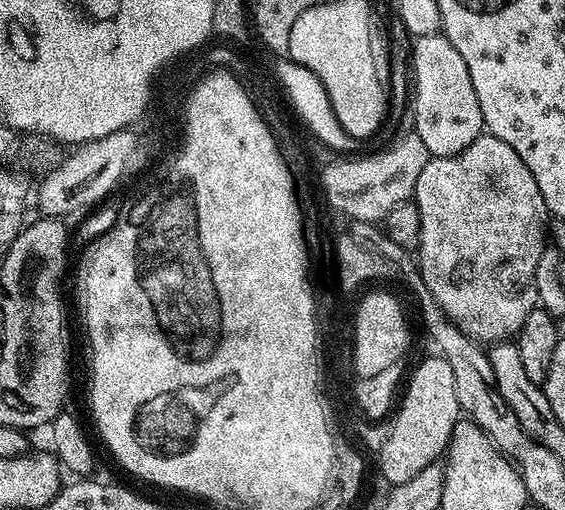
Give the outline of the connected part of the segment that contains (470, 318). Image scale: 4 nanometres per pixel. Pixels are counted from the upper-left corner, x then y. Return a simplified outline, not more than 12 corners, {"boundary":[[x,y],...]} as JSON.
{"boundary":[[483,134],[420,170],[416,263],[466,336],[538,304],[544,194]]}

